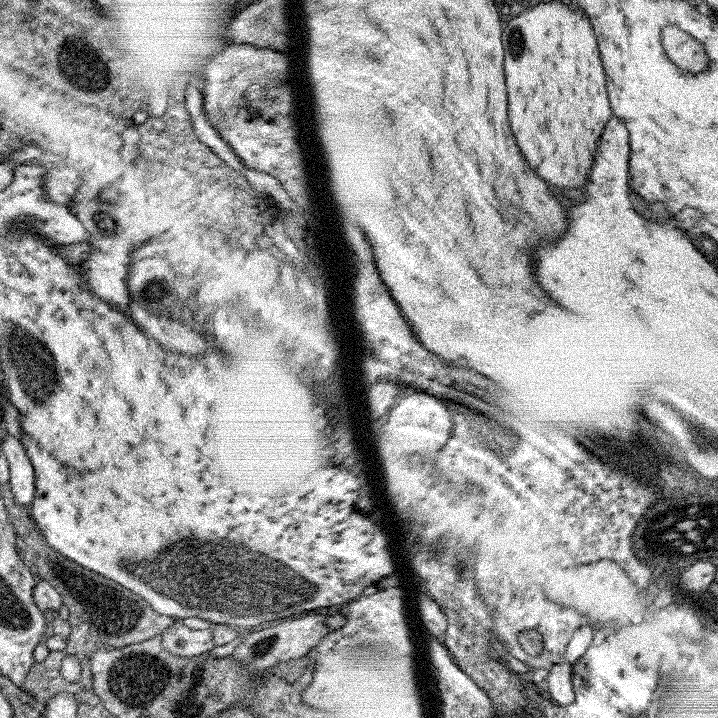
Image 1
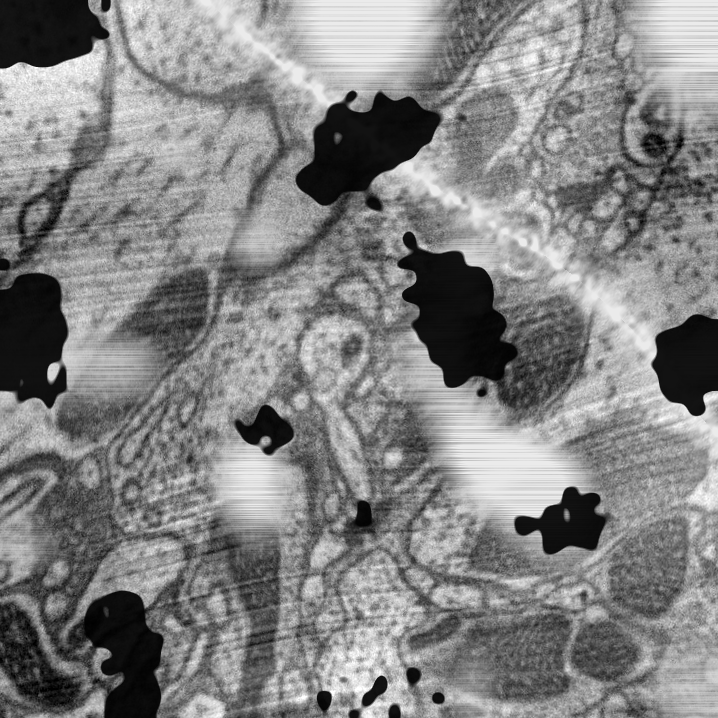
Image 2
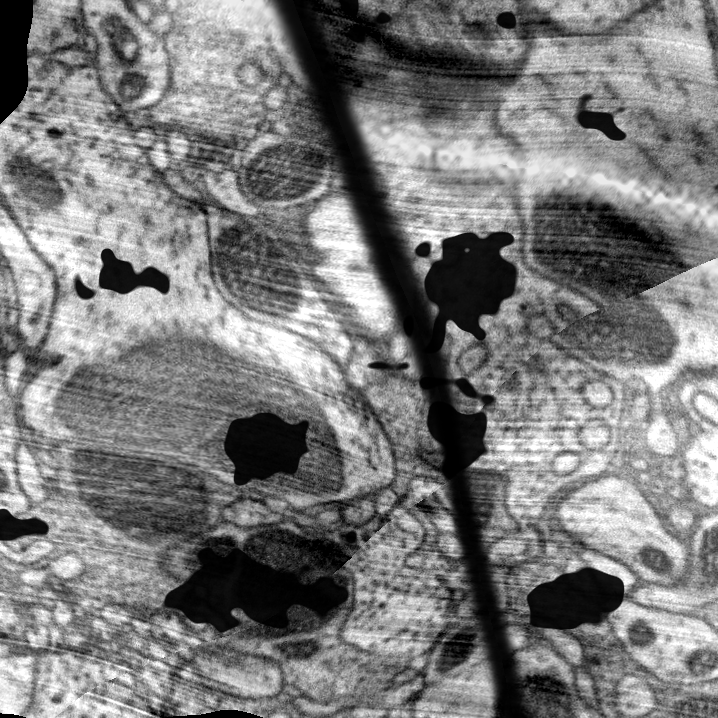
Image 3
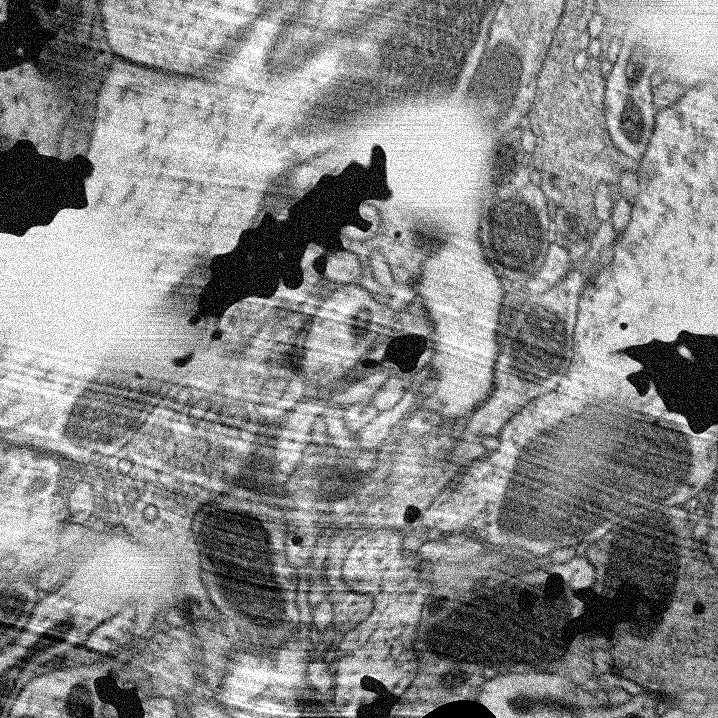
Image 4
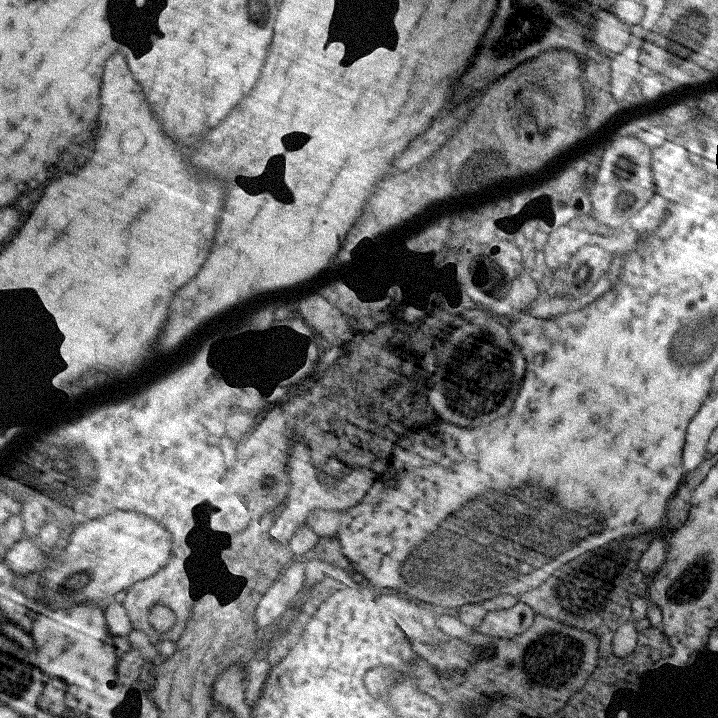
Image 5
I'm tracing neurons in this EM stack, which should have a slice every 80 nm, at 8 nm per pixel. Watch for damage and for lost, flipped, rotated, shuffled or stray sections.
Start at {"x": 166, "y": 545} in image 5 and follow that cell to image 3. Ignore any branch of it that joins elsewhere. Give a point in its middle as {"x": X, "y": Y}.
{"x": 603, "y": 514}

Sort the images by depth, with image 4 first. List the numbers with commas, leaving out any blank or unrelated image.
4, 3, 2, 5, 1

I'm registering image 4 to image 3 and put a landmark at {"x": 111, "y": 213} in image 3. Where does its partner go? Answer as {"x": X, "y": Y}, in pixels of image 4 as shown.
{"x": 678, "y": 290}

